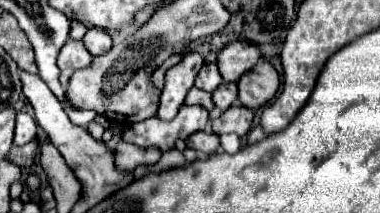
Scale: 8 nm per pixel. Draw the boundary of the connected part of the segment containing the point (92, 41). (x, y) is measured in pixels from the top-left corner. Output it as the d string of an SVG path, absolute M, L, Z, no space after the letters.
M89 29L83 37L83 43L91 55L103 55L111 49L111 37L103 29Z

